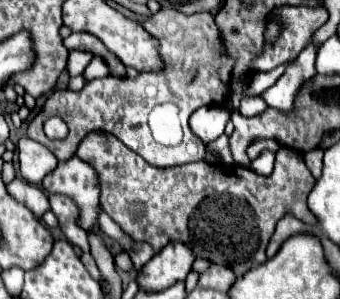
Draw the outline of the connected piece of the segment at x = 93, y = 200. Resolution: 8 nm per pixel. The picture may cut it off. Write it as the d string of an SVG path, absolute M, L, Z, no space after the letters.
M72 155L42 179L42 187L54 195L68 195L78 205L78 225L84 231L100 231L100 177L94 167Z

